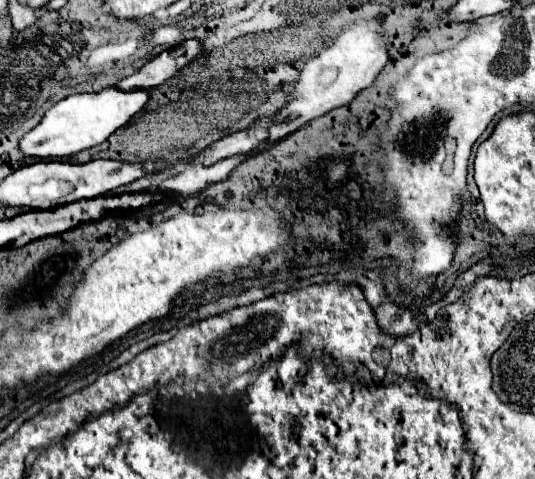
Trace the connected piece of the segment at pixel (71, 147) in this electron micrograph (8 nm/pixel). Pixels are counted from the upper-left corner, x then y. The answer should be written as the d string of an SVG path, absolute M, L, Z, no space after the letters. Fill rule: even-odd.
M116 87L102 89L100 93L70 95L52 105L42 117L42 121L20 139L18 147L26 157L40 157L40 159L68 157L80 153L84 149L104 143L118 127L128 123L130 117L146 105L146 101L148 101L148 91L124 93L118 91Z

